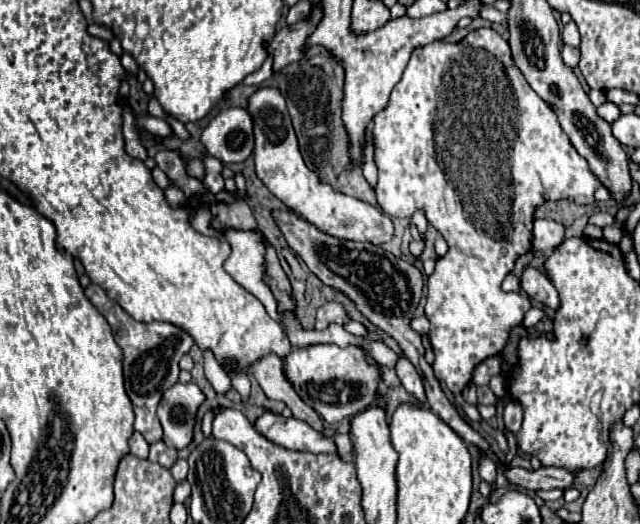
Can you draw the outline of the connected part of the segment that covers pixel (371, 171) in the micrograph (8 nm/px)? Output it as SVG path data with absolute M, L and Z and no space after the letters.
M367 133L367 143L365 143L365 149L363 149L363 155L365 155L363 177L369 183L369 187L375 189L375 185L377 185L377 167L373 163L373 139L371 139L371 133Z

